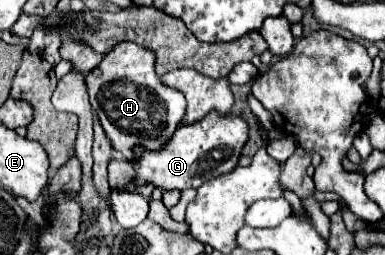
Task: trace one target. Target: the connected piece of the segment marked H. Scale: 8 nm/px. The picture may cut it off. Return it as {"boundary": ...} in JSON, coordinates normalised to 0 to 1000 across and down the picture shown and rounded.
{"boundary":[[[314,165],[283,212],[268,220],[268,243],[226,290],[231,392],[257,455],[268,510],[325,627],[351,635],[351,573],[403,596],[423,588],[423,565],[455,525],[455,502],[475,486],[486,392],[455,353],[434,345],[403,282],[403,204],[371,188],[351,165]]]}

